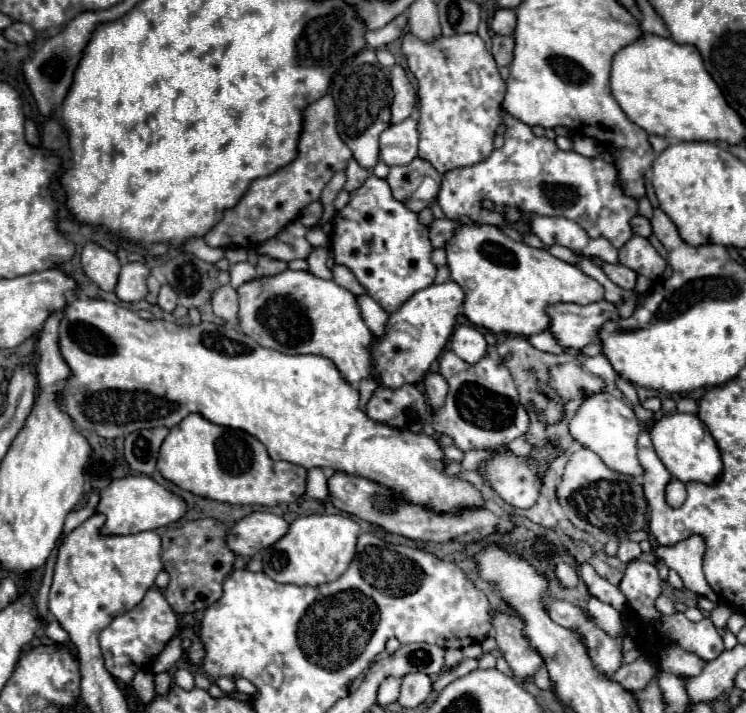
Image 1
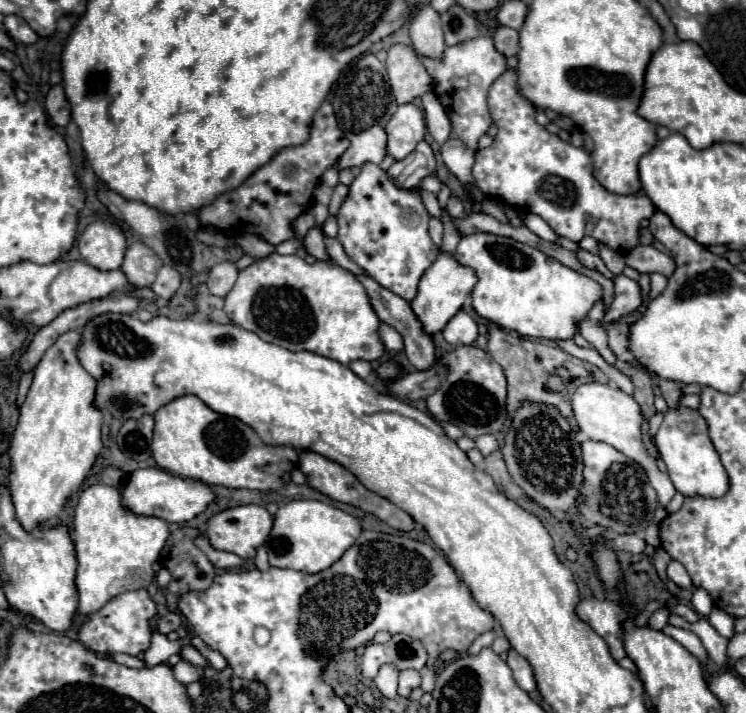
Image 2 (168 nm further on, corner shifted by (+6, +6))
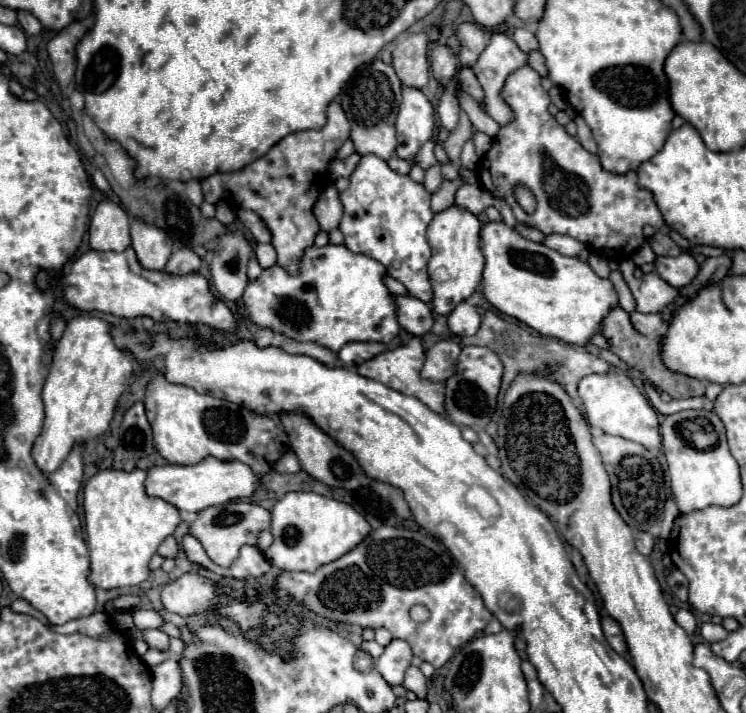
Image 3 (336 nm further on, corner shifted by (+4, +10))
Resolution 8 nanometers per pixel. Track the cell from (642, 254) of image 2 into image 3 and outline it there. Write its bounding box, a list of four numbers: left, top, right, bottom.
[654,253,700,289]

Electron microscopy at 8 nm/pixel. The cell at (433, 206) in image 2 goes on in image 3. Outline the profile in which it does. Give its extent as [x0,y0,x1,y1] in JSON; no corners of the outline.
[424,163,444,193]

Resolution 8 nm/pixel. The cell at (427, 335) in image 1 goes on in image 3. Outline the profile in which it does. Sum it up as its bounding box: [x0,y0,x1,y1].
[426,205,484,315]

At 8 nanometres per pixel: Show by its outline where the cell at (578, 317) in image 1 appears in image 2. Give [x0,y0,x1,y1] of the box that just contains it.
[602,275,640,325]

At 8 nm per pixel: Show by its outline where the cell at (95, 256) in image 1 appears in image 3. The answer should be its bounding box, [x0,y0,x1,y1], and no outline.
[90,199,130,251]

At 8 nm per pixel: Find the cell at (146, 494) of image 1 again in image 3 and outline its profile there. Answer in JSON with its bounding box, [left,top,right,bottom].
[146,457,260,513]

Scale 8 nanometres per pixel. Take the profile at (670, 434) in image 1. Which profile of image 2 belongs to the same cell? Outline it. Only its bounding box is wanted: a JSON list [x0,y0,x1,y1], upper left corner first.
[654,407,728,497]

